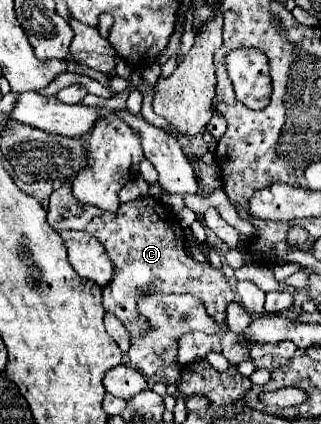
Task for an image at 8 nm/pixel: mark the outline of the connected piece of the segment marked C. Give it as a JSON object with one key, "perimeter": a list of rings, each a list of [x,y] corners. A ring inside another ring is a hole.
{"perimeter":[[[66,182],[50,196],[48,224],[54,230],[74,228],[80,232],[88,232],[100,240],[116,268],[114,280],[102,292],[104,308],[116,314],[132,336],[150,330],[146,318],[142,318],[136,310],[136,300],[140,296],[158,292],[192,294],[204,302],[208,314],[216,322],[226,320],[226,306],[236,300],[222,270],[216,270],[210,264],[200,264],[190,256],[176,214],[168,206],[160,204],[158,198],[146,196],[130,200],[120,204],[116,212],[104,212],[96,206],[80,204],[70,192],[70,182]]]}

